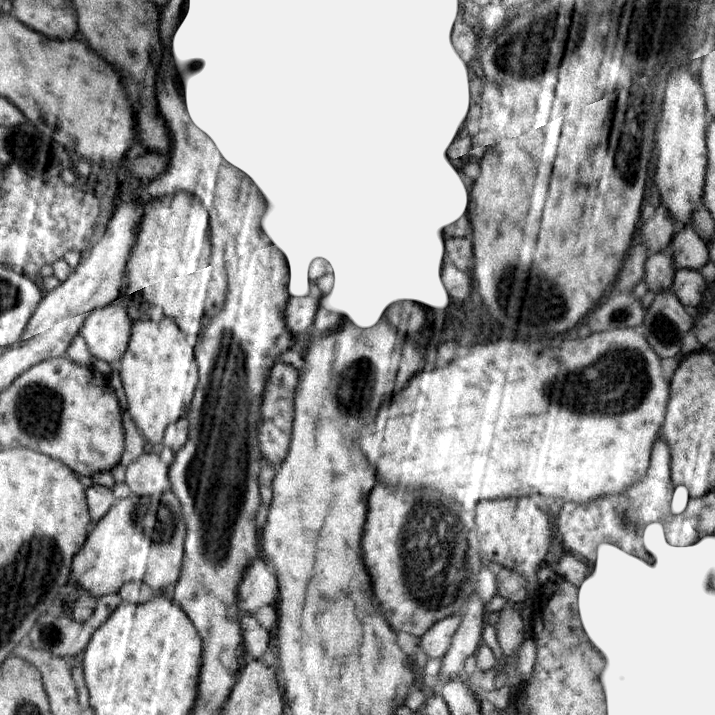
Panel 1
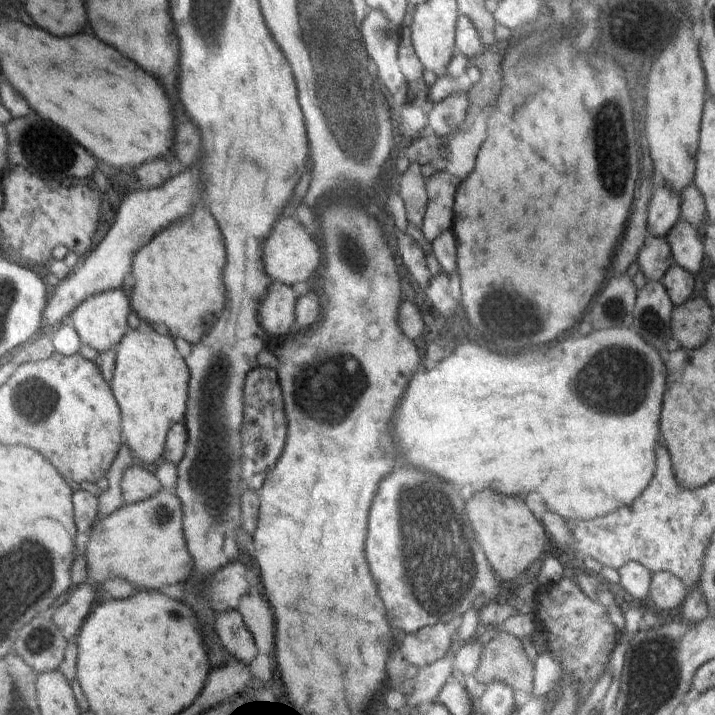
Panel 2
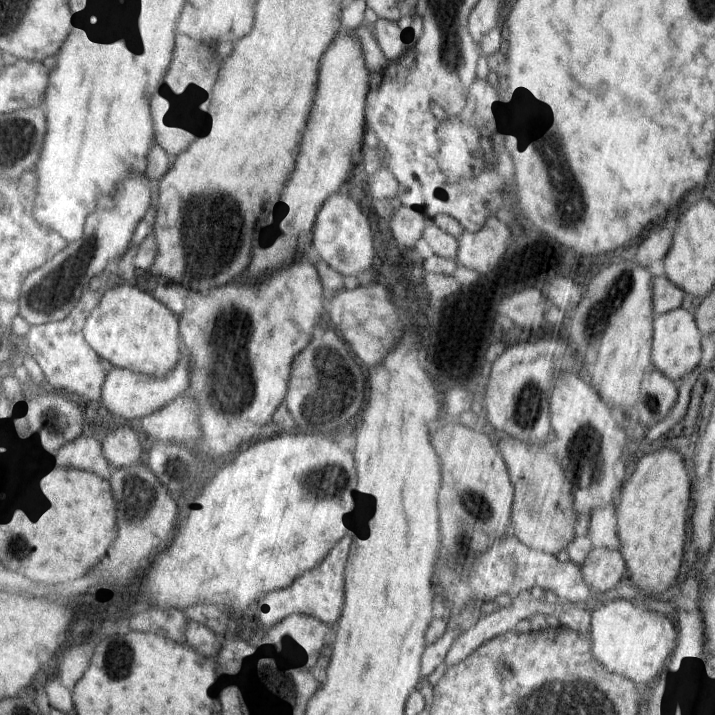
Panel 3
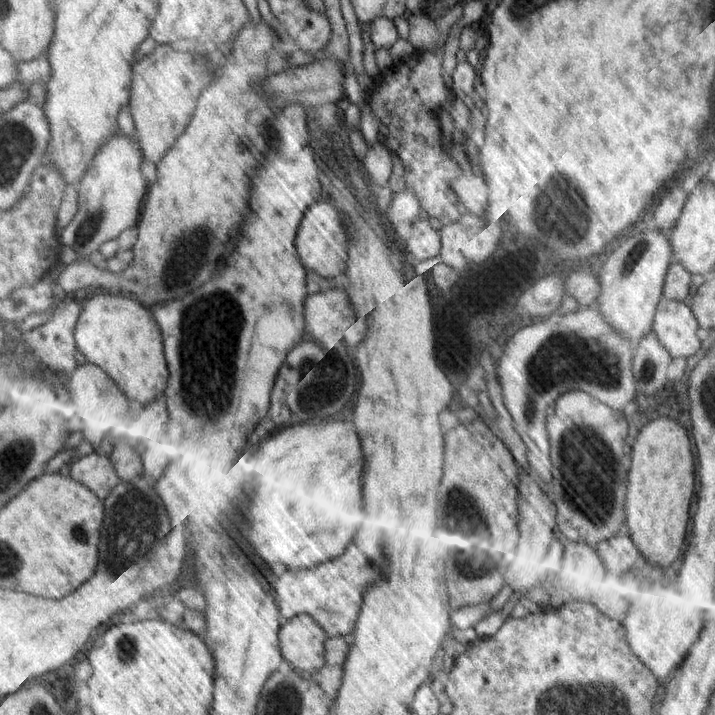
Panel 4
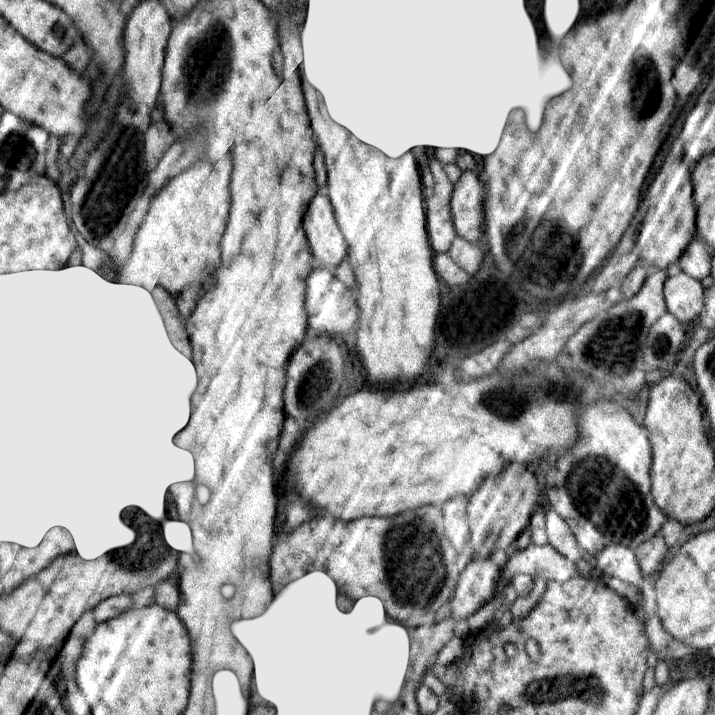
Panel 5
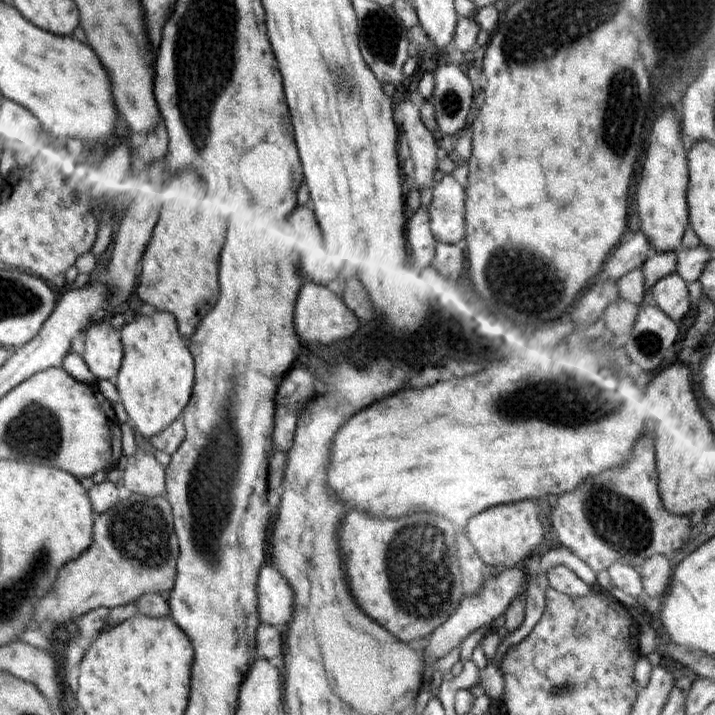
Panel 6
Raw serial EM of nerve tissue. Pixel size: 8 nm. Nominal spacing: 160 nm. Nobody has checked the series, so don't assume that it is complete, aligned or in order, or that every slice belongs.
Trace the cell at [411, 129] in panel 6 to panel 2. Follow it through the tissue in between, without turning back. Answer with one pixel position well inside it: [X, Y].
[412, 186]

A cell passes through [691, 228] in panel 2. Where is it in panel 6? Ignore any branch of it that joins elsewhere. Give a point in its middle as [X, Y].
[657, 265]

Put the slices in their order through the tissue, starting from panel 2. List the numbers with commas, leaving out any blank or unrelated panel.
2, 1, 6, 5, 4, 3

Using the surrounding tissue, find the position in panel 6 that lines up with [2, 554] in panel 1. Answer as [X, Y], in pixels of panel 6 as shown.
[0, 560]

